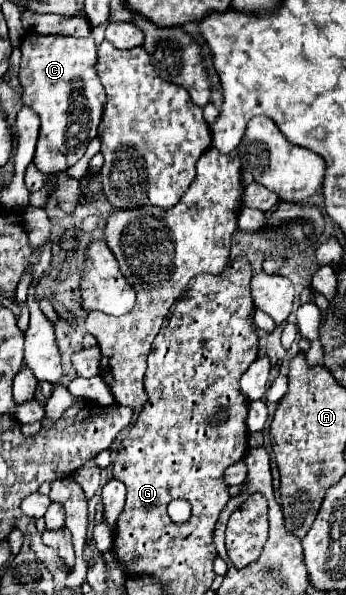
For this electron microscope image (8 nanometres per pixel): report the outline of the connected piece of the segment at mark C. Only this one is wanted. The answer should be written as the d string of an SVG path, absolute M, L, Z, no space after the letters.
M29 34L21 44L21 52L23 56L21 56L19 80L23 86L23 102L25 106L33 108L41 118L41 134L39 134L33 164L45 176L65 172L67 168L71 168L75 162L81 160L89 142L97 136L97 126L103 114L105 94L95 74L97 46L93 42L93 36L75 38L75 36L39 36L39 34L31 36Z

